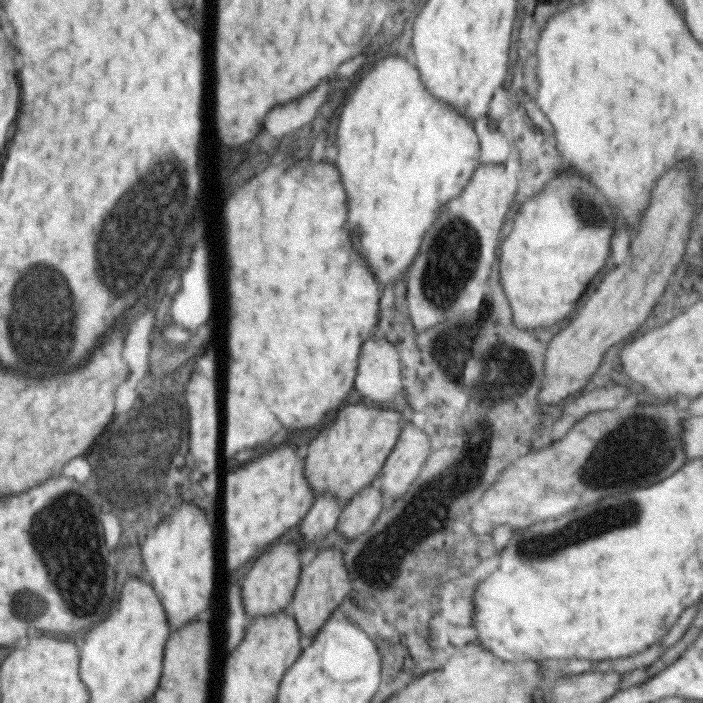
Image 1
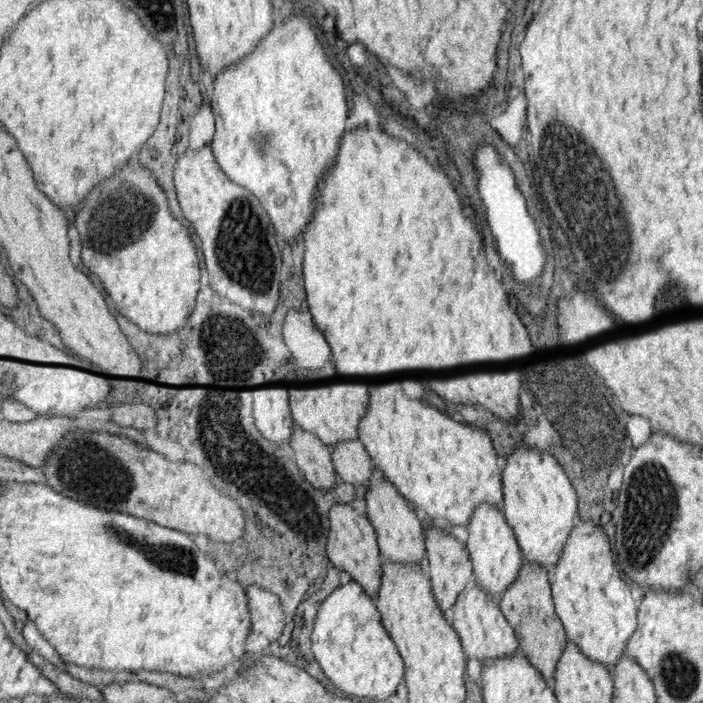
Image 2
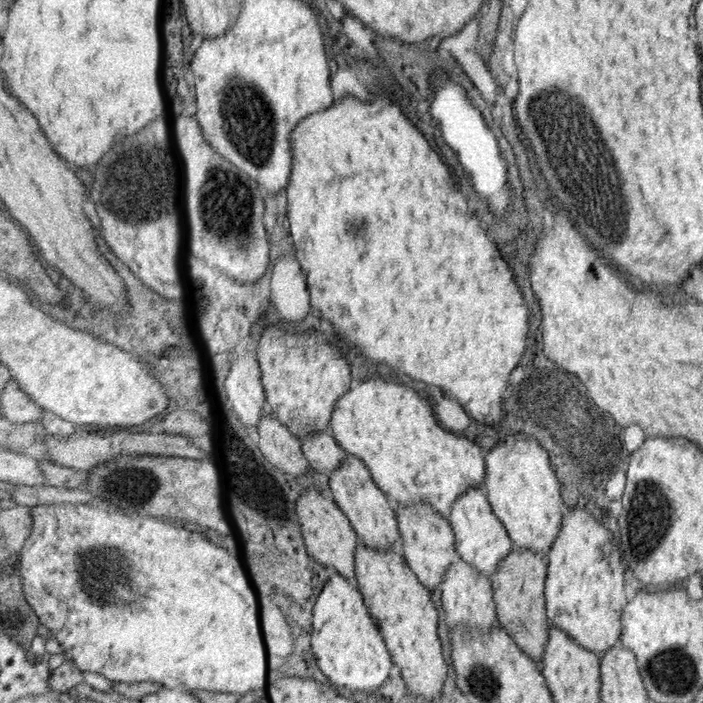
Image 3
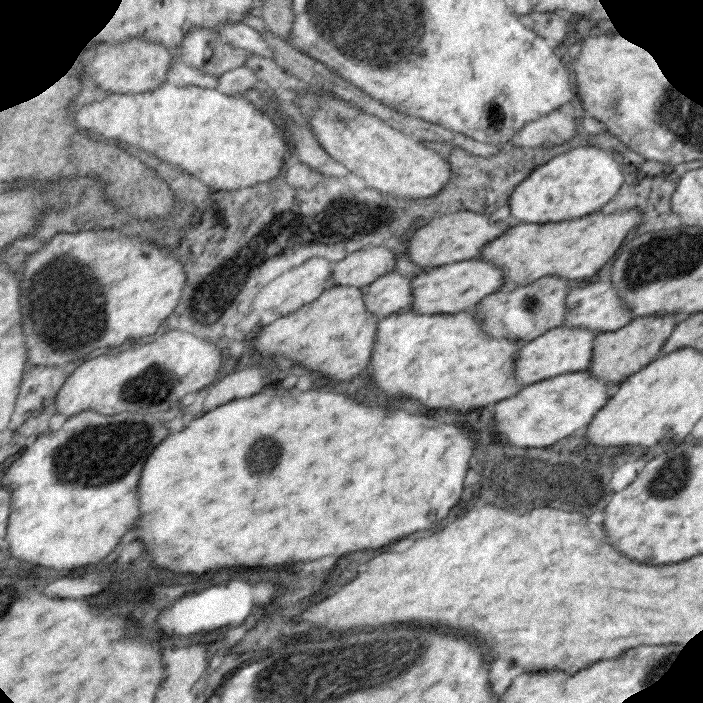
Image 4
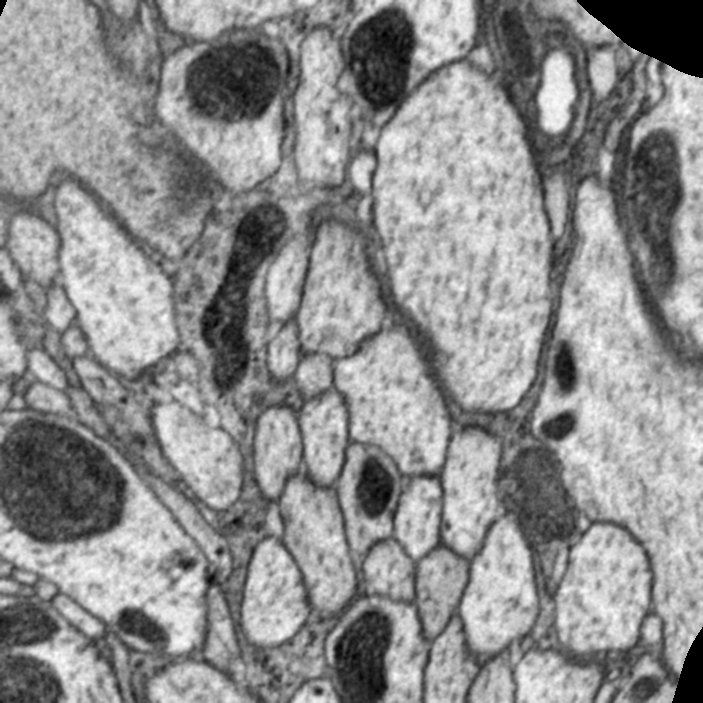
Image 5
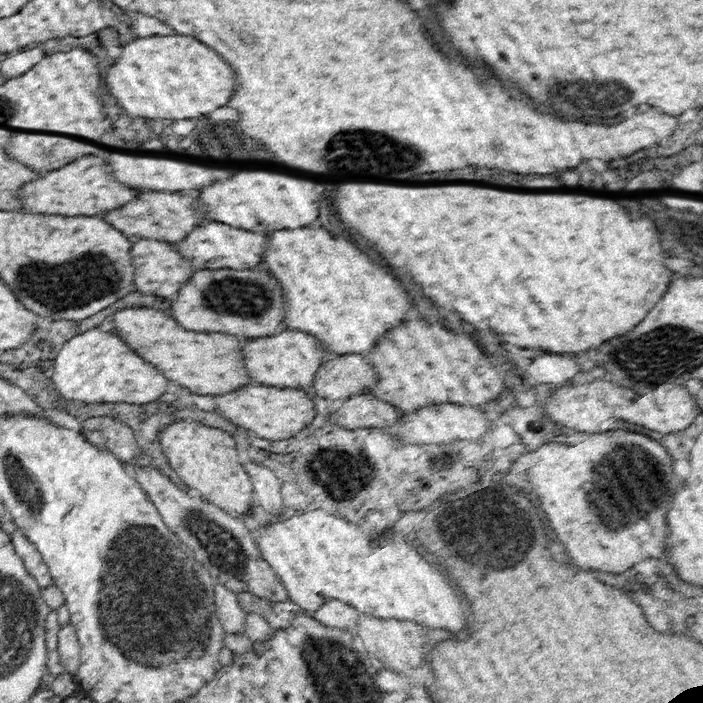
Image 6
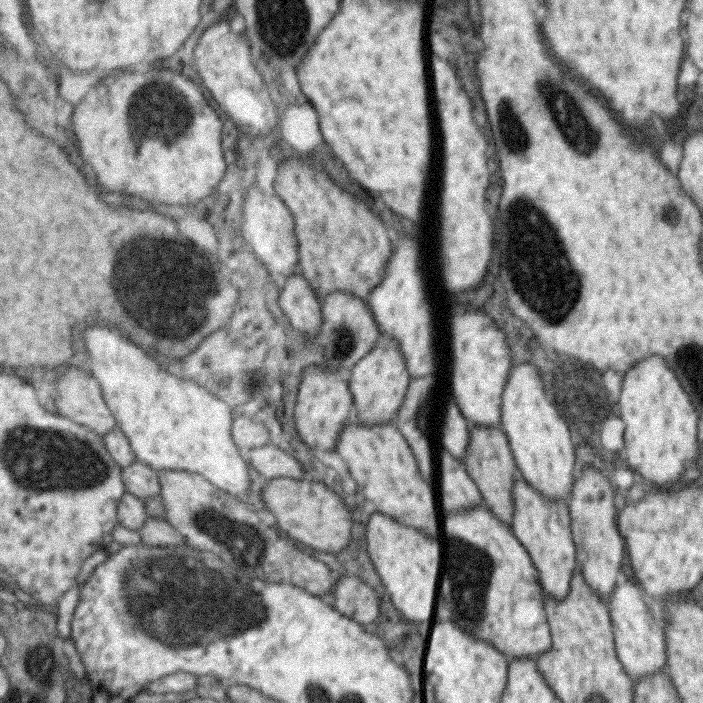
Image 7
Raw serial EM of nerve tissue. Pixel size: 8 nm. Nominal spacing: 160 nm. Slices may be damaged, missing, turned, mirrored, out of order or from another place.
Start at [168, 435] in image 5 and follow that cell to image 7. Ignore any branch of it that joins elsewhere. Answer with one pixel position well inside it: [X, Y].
[315, 516]

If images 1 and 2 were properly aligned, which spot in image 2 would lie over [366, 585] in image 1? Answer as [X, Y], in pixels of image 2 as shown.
[317, 564]

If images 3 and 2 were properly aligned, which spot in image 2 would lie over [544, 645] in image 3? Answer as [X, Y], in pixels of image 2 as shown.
[552, 632]

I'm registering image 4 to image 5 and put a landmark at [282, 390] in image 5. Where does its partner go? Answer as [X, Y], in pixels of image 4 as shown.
[367, 275]

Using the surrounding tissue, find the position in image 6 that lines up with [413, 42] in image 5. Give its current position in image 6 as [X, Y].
[659, 336]

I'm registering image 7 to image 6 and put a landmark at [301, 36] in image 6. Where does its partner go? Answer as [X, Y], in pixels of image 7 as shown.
[675, 311]

